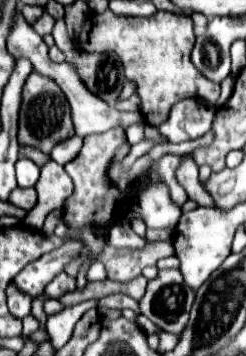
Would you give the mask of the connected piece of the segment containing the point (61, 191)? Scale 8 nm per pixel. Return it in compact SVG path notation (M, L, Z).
M51 160L41 168L41 178L35 184L35 190L39 194L39 202L33 210L27 212L23 222L33 230L41 230L45 216L51 210L61 210L65 206L65 200L73 194L73 180L63 166Z

